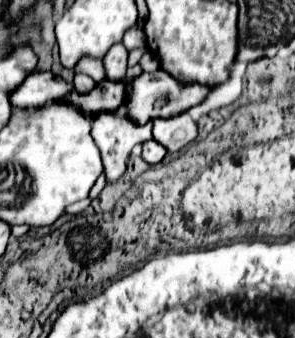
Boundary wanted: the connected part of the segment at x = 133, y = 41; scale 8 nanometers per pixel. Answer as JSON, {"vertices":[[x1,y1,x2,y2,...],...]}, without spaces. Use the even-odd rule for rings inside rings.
{"vertices":[[133,26,127,36,123,38,123,44,127,50,135,50,135,48,141,48,145,46,145,36,143,36,143,30,139,30,137,26]]}

